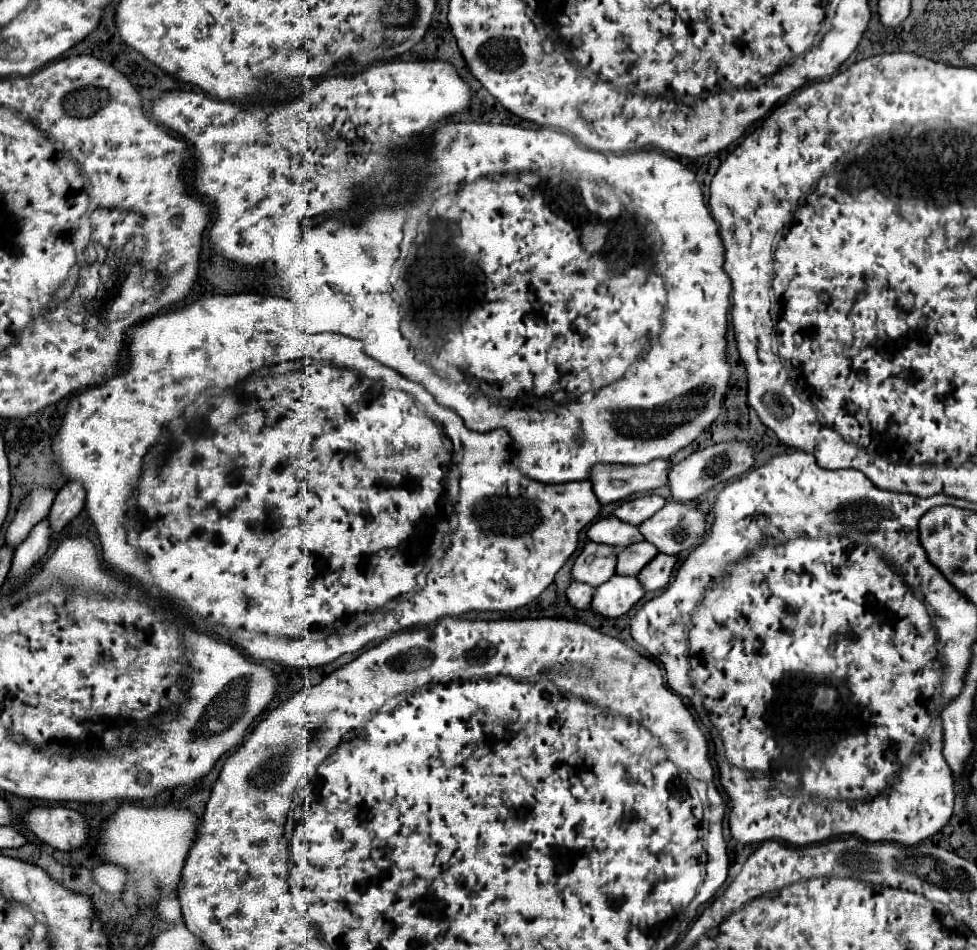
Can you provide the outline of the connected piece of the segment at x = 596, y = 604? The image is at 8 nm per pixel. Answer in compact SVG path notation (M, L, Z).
M614 575L604 585L596 587L590 609L598 617L618 619L628 613L642 597L644 589L636 577Z

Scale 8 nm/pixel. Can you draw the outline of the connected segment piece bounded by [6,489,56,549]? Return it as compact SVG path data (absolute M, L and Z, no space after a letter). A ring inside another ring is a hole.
M34 489L18 509L14 521L6 529L6 545L16 549L32 531L34 525L44 521L50 513L50 507L54 503L56 491L54 489Z

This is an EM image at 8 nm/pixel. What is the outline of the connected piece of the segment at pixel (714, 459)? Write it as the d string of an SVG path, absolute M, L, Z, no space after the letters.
M742 441L718 443L718 445L706 447L702 451L696 451L690 457L686 457L684 461L680 461L678 465L674 465L668 473L668 487L670 487L672 501L676 501L676 503L696 501L710 487L714 487L722 481L730 481L734 477L744 475L748 469L752 469L752 465L754 465L752 447L748 443L742 443Z

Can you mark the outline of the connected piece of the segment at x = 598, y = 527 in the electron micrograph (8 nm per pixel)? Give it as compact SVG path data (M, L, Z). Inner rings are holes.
M606 517L596 521L588 531L586 531L588 539L594 543L604 543L604 545L612 545L616 549L628 547L632 543L644 541L644 537L640 535L638 527L628 525L616 517Z

